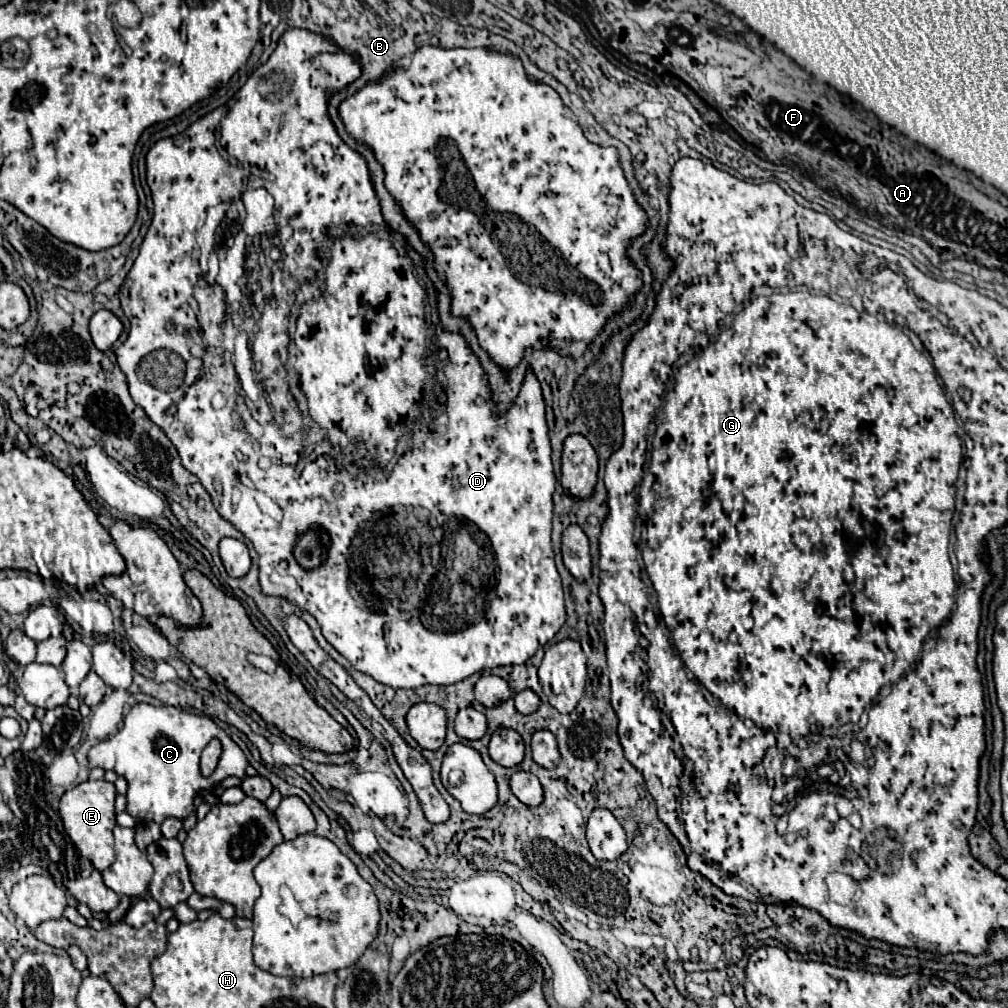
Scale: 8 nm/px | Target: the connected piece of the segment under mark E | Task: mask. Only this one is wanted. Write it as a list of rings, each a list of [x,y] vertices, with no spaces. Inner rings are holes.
[[[83,781],[77,787],[63,793],[59,803],[59,815],[63,819],[65,831],[79,849],[83,857],[87,857],[97,871],[105,871],[113,861],[113,827],[115,827],[115,787],[107,781]]]

